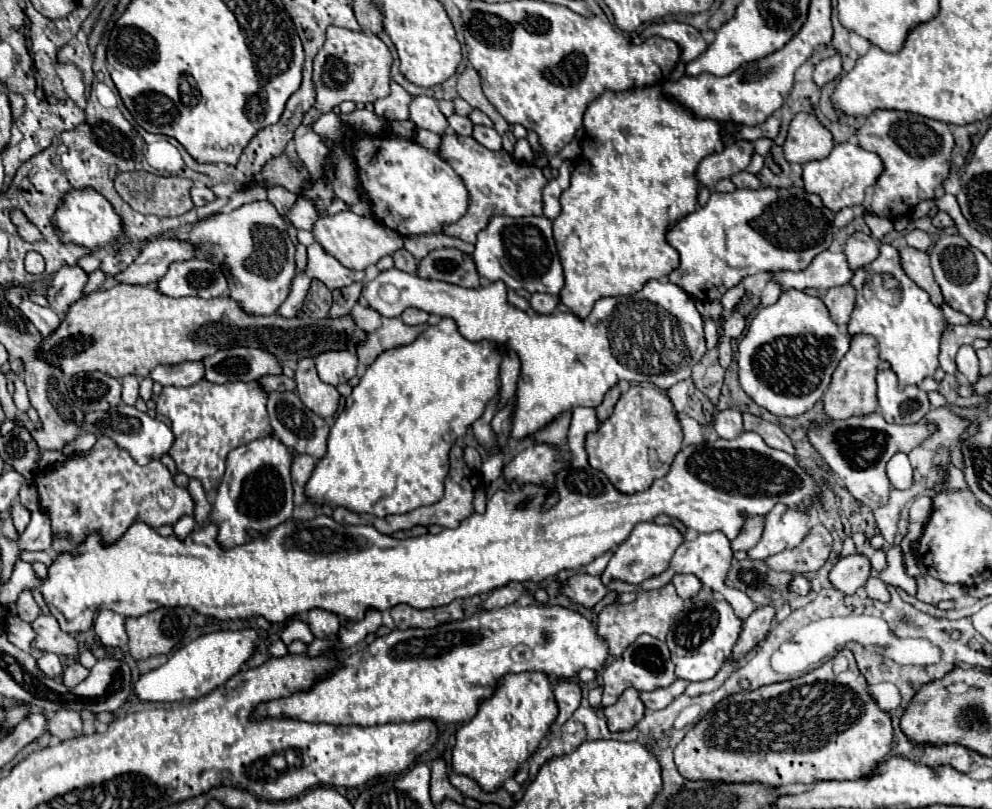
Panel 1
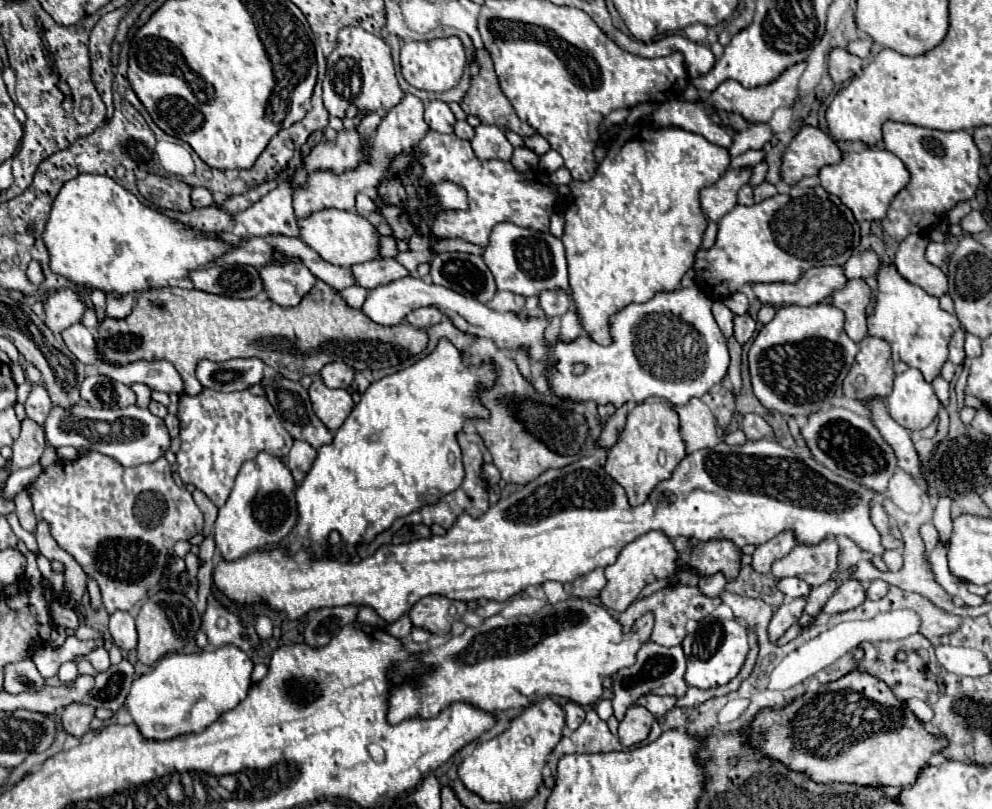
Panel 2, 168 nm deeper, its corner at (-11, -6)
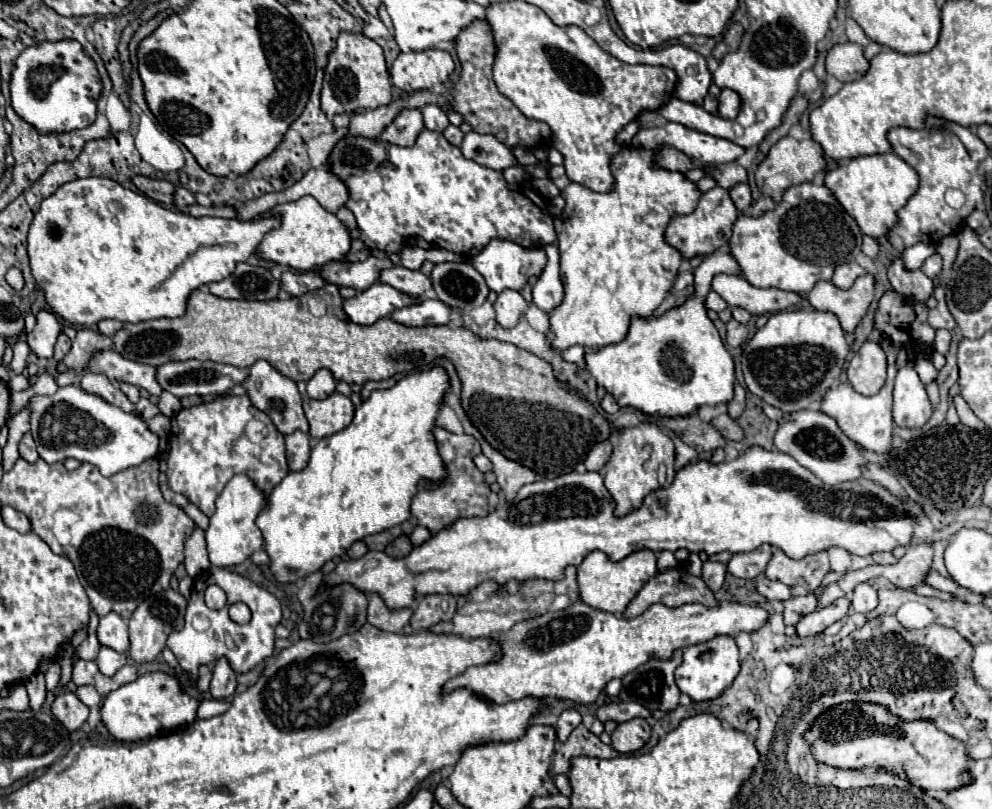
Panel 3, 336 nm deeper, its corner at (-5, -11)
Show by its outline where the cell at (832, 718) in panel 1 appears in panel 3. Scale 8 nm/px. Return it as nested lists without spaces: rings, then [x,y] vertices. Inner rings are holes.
[[[848,703],[828,709],[824,717],[816,719],[816,725],[806,733],[816,757],[842,769],[880,767],[894,771],[898,777],[908,777],[916,787],[924,791],[952,791],[970,785],[970,753],[956,737],[938,729],[932,721],[904,723],[892,717],[884,707],[872,703]]]

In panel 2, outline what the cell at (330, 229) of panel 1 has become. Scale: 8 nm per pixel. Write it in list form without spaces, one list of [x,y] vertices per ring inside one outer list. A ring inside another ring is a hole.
[[[320,210],[306,220],[298,222],[302,242],[316,250],[326,262],[336,266],[352,266],[358,262],[370,262],[380,258],[380,232],[364,216],[340,210]]]

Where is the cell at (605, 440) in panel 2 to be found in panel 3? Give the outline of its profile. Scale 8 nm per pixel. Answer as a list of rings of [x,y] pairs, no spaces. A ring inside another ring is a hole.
[[[602,441],[600,445],[594,445],[592,451],[588,453],[586,461],[584,461],[586,471],[602,471],[602,467],[610,459],[610,455],[612,455],[612,443],[610,441]]]

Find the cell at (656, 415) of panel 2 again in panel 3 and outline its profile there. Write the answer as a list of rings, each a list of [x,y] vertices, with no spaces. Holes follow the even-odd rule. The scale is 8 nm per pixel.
[[[642,423],[638,427],[630,427],[630,429],[622,431],[618,443],[614,445],[612,457],[604,467],[606,469],[604,485],[616,501],[616,509],[614,509],[616,517],[624,517],[630,511],[638,509],[642,505],[644,497],[660,487],[660,483],[658,483],[660,463],[664,463],[668,469],[666,483],[672,483],[672,477],[674,477],[674,443],[668,435],[664,435],[658,429],[658,425]]]

